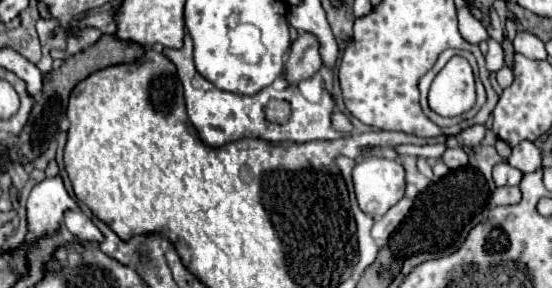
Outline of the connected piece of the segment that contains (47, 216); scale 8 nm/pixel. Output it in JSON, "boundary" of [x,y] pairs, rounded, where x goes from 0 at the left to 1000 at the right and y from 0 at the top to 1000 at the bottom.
{"boundary":[[[109,611],[80,618],[76,632],[69,632],[47,701],[47,750],[54,771],[47,840],[62,840],[80,806],[105,799],[116,736],[134,722],[141,722],[141,708],[120,667]]]}

